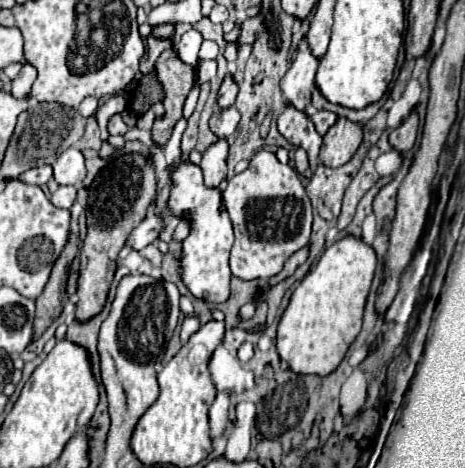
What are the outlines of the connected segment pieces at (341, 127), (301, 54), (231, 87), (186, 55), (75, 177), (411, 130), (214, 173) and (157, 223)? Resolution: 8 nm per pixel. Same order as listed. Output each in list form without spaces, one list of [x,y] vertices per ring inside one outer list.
[[[340,117],[324,135],[320,161],[324,161],[326,167],[342,167],[352,159],[360,143],[362,143],[362,125]]]
[[[306,47],[294,55],[292,67],[286,71],[286,75],[280,81],[284,99],[300,111],[304,111],[310,105],[310,95],[312,95],[312,89],[316,87],[314,75],[318,65],[320,65],[320,59],[310,53],[310,47]]]
[[[226,75],[222,81],[222,87],[220,87],[220,93],[218,93],[218,107],[220,109],[232,107],[236,95],[238,95],[238,85],[234,83],[234,79],[230,75]]]
[[[190,29],[182,35],[180,43],[178,43],[178,55],[184,63],[196,67],[198,65],[198,51],[202,45],[202,35],[196,29]]]
[[[76,147],[66,149],[66,151],[56,159],[56,163],[54,163],[52,167],[54,167],[54,179],[56,179],[58,185],[75,186],[86,177],[84,157],[82,157],[82,153],[80,153]]]
[[[412,111],[410,117],[400,127],[396,127],[390,133],[390,145],[392,145],[392,149],[396,149],[400,153],[410,151],[414,147],[416,133],[418,133],[418,113]]]
[[[226,139],[216,141],[202,155],[200,167],[204,173],[204,181],[206,181],[206,185],[210,185],[210,189],[218,189],[218,185],[226,179],[226,157],[228,157]]]
[[[150,213],[150,215],[130,233],[128,245],[130,245],[132,249],[144,249],[146,245],[150,245],[150,243],[154,243],[154,241],[158,239],[162,227],[164,227],[162,217],[156,215],[156,213]]]

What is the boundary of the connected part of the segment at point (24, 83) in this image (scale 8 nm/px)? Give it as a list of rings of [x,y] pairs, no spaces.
[[[24,63],[22,71],[18,73],[18,77],[12,81],[12,87],[10,87],[10,93],[16,97],[16,99],[26,99],[30,95],[30,89],[32,89],[32,83],[36,81],[36,69],[28,63]]]

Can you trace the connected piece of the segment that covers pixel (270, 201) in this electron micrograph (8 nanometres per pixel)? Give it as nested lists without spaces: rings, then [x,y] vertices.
[[[260,149],[250,159],[248,169],[228,181],[224,201],[236,235],[230,269],[240,279],[268,279],[276,275],[284,261],[310,241],[310,199],[298,173],[290,165],[282,165],[272,151]]]

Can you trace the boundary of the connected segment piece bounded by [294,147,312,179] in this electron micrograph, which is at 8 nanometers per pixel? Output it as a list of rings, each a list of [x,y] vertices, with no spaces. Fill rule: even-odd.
[[[296,149],[296,157],[294,157],[294,161],[296,161],[296,171],[300,173],[300,175],[304,175],[306,179],[310,179],[312,177],[312,171],[310,171],[310,165],[308,165],[308,157],[306,157],[306,151],[304,149]]]

